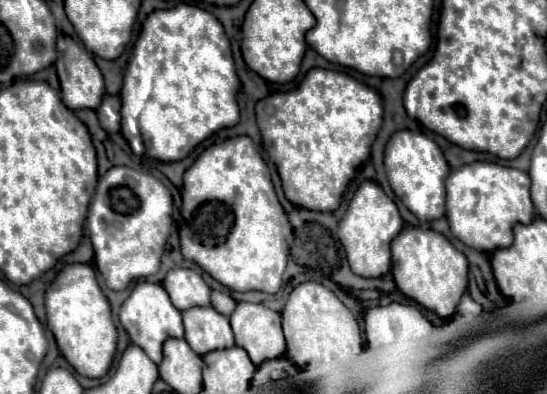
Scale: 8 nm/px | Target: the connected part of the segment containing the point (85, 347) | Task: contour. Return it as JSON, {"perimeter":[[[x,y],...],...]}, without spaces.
{"perimeter":[[[68,264],[46,290],[46,316],[62,356],[86,378],[102,378],[116,354],[116,326],[110,304],[98,286],[96,272],[90,264]]]}

